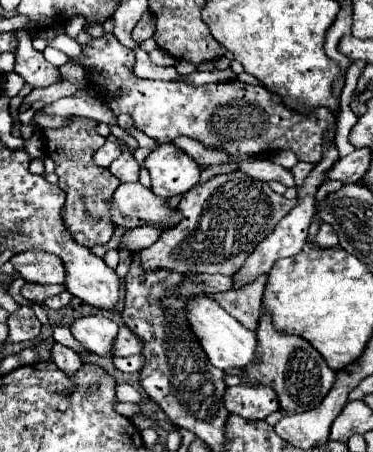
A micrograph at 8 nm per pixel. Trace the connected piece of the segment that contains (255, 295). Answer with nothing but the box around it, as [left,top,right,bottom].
[213,276,265,332]

